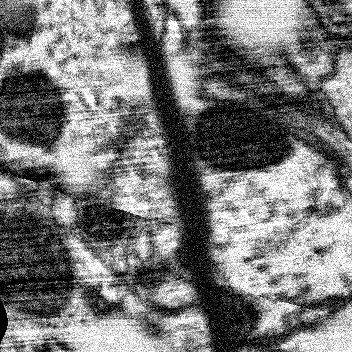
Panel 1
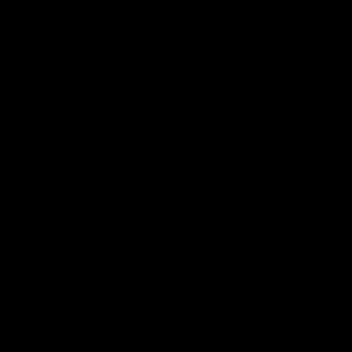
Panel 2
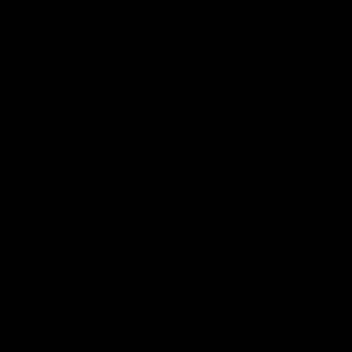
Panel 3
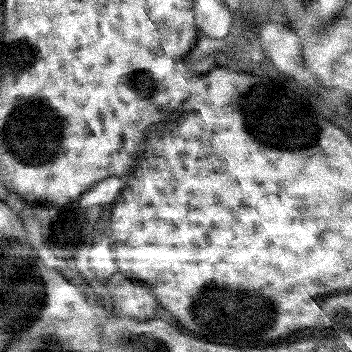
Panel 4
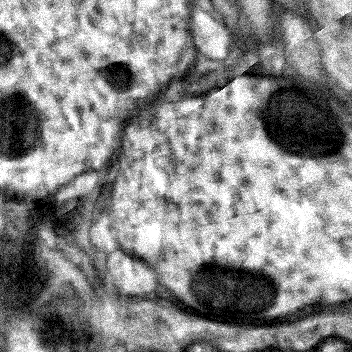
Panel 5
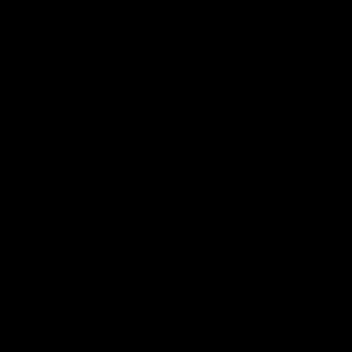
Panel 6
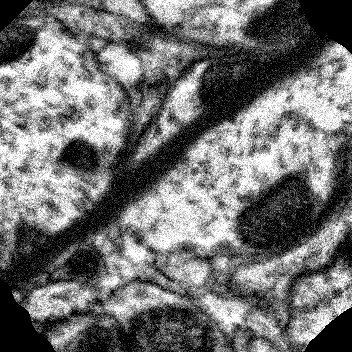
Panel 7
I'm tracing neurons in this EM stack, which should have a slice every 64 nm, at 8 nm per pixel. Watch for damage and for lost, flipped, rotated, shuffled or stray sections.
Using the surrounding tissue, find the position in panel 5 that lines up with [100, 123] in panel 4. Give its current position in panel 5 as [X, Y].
[78, 117]

